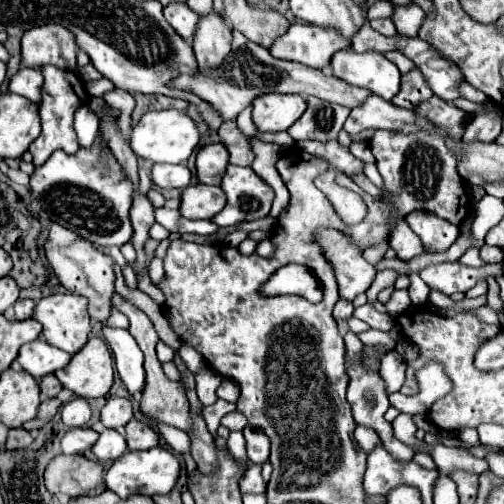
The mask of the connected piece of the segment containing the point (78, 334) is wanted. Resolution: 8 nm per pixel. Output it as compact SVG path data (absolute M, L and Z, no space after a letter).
M56 293L56 295L44 297L44 299L40 299L36 303L36 307L34 307L34 301L32 299L18 299L14 303L14 311L16 311L16 319L18 321L34 317L42 325L44 339L50 345L54 345L58 349L64 349L70 355L78 353L86 345L86 341L88 341L88 327L92 329L90 315L86 313L86 299L80 297L80 295L74 295L74 293Z

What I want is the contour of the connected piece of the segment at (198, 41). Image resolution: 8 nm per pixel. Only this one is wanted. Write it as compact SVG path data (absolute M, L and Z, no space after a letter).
M210 13L206 17L200 17L194 37L194 53L198 59L198 69L220 67L226 55L230 53L230 43L232 29L220 15Z

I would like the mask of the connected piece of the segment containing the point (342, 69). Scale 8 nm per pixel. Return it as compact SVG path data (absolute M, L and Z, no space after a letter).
M352 49L338 51L332 57L332 73L356 87L370 89L372 93L392 99L400 91L400 71L384 57L384 53L356 53Z

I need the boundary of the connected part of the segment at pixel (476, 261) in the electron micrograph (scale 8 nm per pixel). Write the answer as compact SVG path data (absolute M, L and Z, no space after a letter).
M476 247L468 249L468 251L458 259L458 263L462 263L462 265L470 265L470 267L482 267L482 265L484 265L484 261L480 259Z

